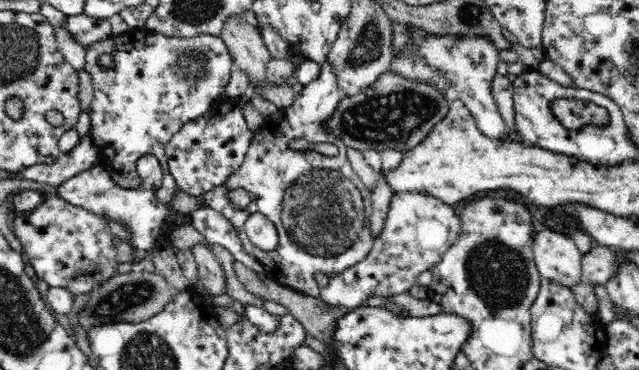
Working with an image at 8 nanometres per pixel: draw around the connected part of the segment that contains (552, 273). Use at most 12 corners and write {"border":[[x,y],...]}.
{"border":[[549,228],[532,239],[540,276],[569,289],[581,279],[581,251]]}

